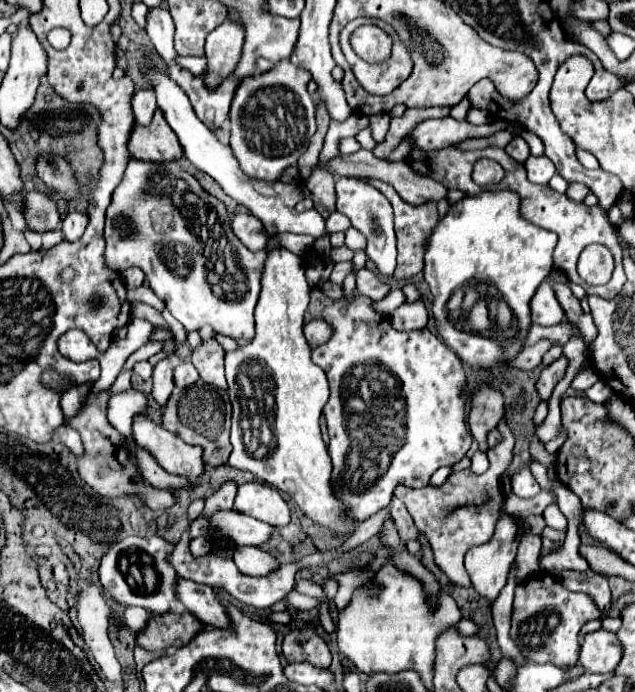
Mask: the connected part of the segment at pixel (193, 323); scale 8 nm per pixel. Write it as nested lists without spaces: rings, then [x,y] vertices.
[[[130,158],[126,164],[126,172],[122,182],[116,186],[114,194],[112,194],[112,202],[106,210],[106,228],[104,228],[104,238],[106,238],[106,262],[108,266],[112,266],[112,270],[124,270],[130,266],[138,266],[144,274],[146,274],[146,282],[150,284],[152,292],[160,298],[167,300],[167,308],[188,332],[192,330],[200,330],[202,326],[212,326],[214,332],[230,336],[234,340],[252,340],[254,334],[254,308],[258,302],[258,272],[262,272],[262,262],[266,260],[266,250],[264,252],[250,252],[246,246],[242,246],[242,242],[234,236],[228,220],[224,222],[222,216],[214,216],[212,212],[212,222],[210,216],[206,220],[204,216],[204,208],[226,208],[218,198],[210,196],[194,176],[190,176],[186,170],[180,168],[178,162],[144,162],[144,160],[136,160]]]

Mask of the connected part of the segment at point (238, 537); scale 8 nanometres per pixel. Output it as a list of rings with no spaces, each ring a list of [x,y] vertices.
[[[216,512],[210,520],[210,534],[230,536],[236,546],[262,546],[272,538],[274,526],[240,512]]]

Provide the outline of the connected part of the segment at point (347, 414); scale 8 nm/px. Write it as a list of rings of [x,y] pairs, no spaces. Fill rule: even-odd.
[[[354,290],[352,300],[342,294],[340,300],[326,306],[322,318],[332,326],[332,338],[312,352],[312,360],[326,372],[330,384],[330,400],[322,414],[330,436],[328,452],[334,466],[334,490],[336,496],[350,506],[350,514],[362,522],[390,504],[398,484],[424,488],[438,468],[454,466],[466,456],[472,444],[466,424],[468,382],[456,354],[452,354],[452,350],[448,350],[428,328],[410,332],[392,328],[390,316],[374,310],[372,300],[358,290]],[[352,422],[356,422],[354,430],[350,426]],[[358,430],[364,432],[362,438],[352,436],[352,432],[356,434]]]

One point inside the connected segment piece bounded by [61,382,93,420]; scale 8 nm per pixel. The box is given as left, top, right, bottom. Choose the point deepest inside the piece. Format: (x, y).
(71, 401)

